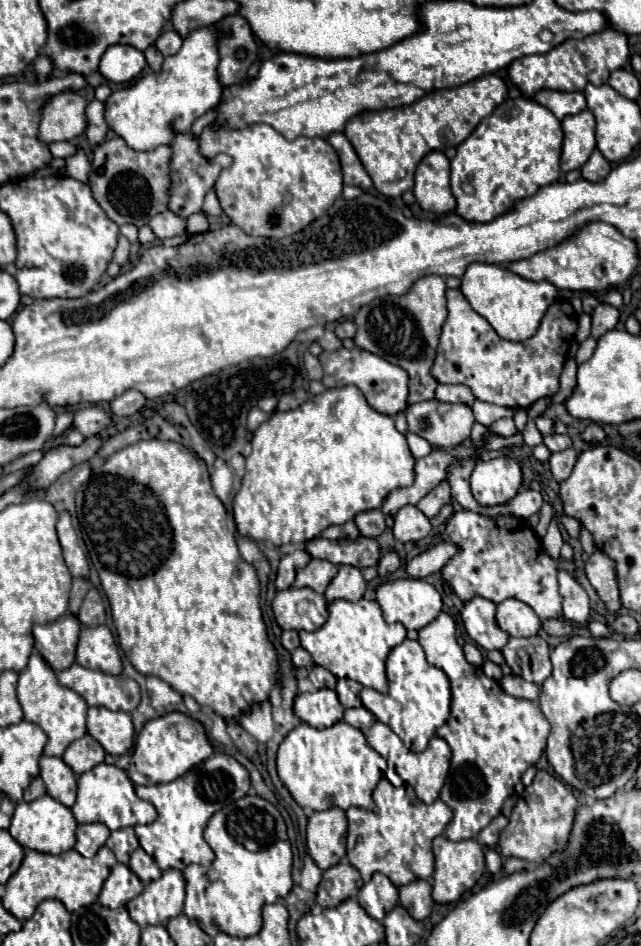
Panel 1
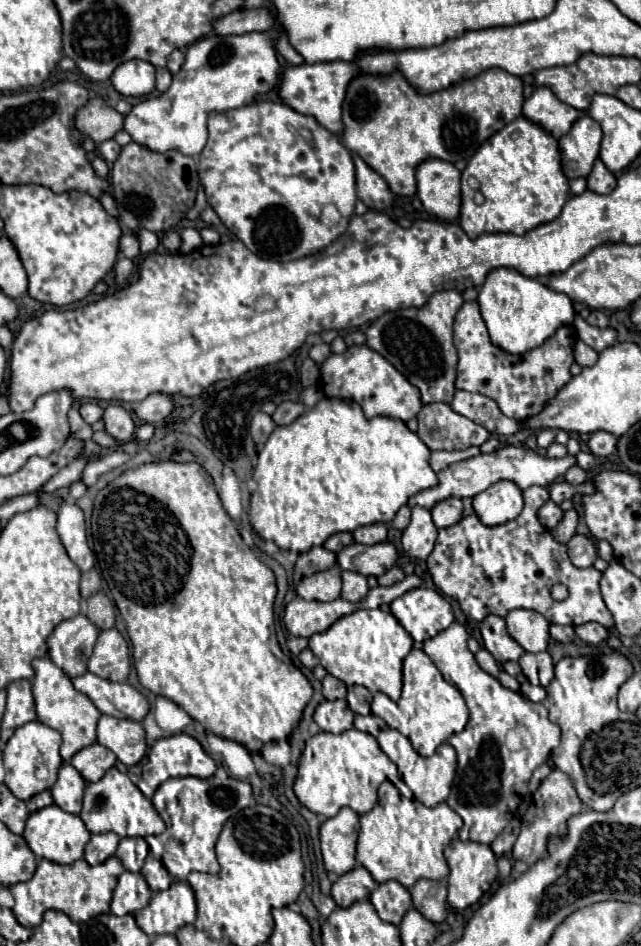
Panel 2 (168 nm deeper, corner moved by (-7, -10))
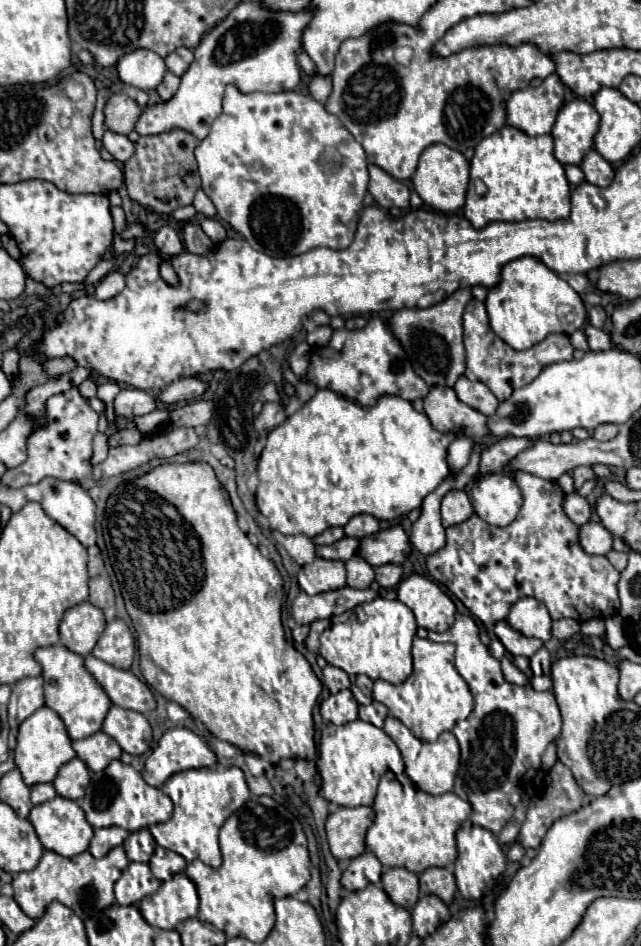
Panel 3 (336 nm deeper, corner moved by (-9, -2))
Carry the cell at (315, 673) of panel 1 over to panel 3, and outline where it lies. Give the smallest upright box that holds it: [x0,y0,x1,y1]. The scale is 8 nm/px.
[323,665,351,693]

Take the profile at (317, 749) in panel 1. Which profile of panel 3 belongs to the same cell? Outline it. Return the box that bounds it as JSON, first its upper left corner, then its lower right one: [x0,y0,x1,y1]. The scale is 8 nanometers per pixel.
[317,719,405,807]

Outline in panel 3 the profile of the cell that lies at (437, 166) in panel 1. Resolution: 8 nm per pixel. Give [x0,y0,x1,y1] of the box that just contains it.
[413,143,469,213]

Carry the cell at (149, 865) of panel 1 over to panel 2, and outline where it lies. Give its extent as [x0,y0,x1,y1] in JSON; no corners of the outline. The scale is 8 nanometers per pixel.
[141,857,173,891]

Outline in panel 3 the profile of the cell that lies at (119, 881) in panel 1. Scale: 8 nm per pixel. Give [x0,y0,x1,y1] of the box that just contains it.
[115,862,160,905]

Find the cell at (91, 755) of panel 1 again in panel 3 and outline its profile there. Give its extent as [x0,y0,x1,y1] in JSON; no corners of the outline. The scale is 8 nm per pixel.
[73,731,121,771]

